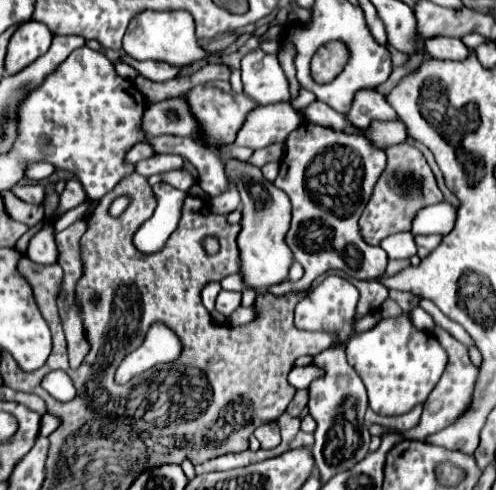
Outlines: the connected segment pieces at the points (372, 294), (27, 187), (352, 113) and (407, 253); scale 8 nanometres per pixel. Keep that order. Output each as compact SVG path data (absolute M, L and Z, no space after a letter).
M352 279L350 283L360 291L358 317L366 315L368 311L380 309L380 305L388 299L388 289L382 283L378 283L376 279L374 281L358 281L358 279Z
M18 183L12 187L12 193L16 193L18 199L26 203L36 203L36 205L40 205L44 199L44 187L38 183Z
M362 89L358 91L352 109L348 111L346 119L354 125L354 127L368 127L372 121L396 121L396 111L388 105L388 101L384 99L384 95L380 95L378 91L368 91Z
M398 233L386 237L380 247L388 253L390 259L410 259L416 255L416 243L412 233Z

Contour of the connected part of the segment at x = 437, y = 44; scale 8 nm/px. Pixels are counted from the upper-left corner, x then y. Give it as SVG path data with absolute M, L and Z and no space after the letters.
M428 37L424 39L424 49L430 57L436 59L460 61L468 57L468 47L460 39L450 39L450 37Z

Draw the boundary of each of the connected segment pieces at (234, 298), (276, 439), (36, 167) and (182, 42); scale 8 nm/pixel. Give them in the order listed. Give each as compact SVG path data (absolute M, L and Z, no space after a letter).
M220 291L216 297L216 309L228 317L236 307L240 307L240 297L242 293L238 291Z
M276 421L264 423L256 429L256 439L260 441L262 449L274 449L276 445L280 445L280 427Z
M32 163L32 165L28 165L28 169L24 169L24 177L26 179L40 181L40 179L46 179L48 175L52 175L52 171L54 171L54 165L48 165L48 163Z
M182 9L138 13L128 25L128 33L124 35L122 49L138 61L156 59L156 61L166 61L170 65L186 65L186 63L206 57L206 53L202 51L194 35L194 19L188 11L182 11Z

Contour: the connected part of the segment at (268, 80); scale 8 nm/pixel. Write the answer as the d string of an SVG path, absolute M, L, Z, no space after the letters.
M262 49L250 51L242 59L242 85L244 93L260 105L290 103L288 79L278 63L276 55L268 55Z

